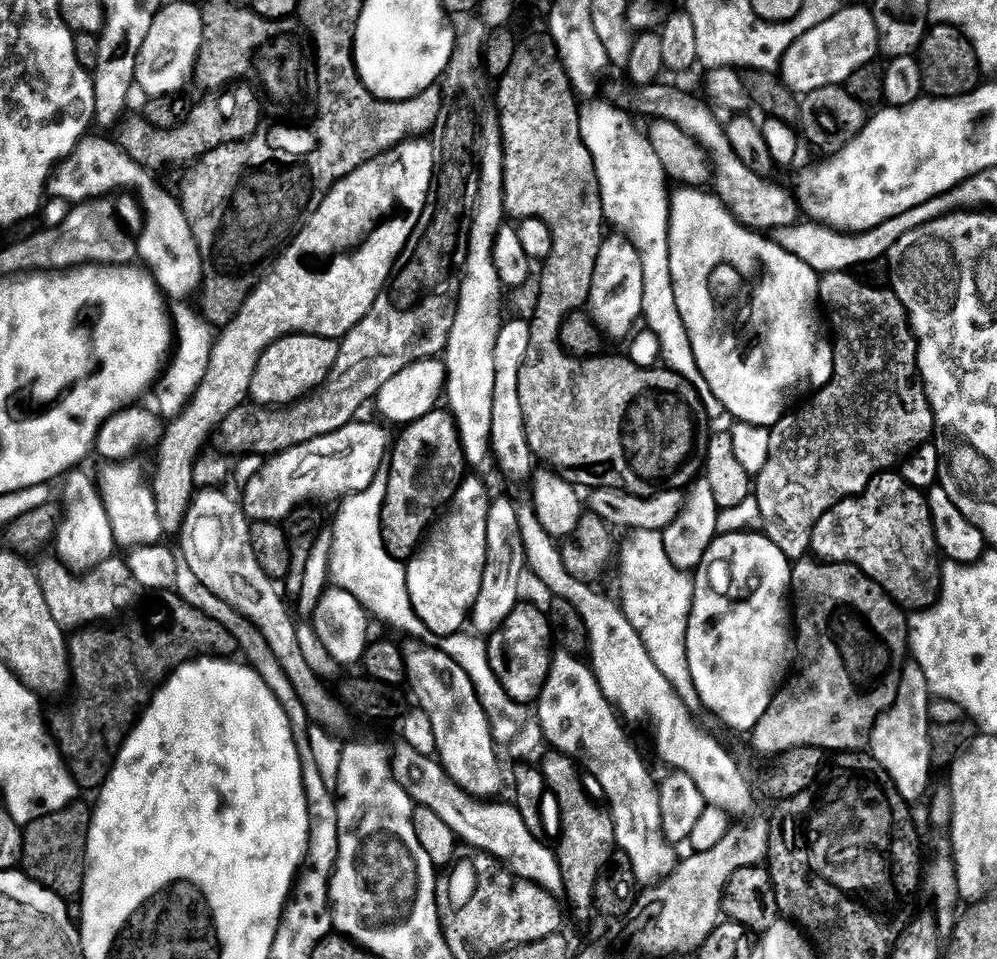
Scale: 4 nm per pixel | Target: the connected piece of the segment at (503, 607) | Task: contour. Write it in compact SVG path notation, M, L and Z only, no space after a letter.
M500 496L491 501L488 505L488 521L486 522L486 546L488 547L488 552L482 556L482 562L484 562L484 573L481 574L480 580L478 579L478 591L476 594L476 599L472 602L472 607L470 609L470 624L473 624L475 631L480 634L485 634L484 632L492 632L501 627L507 621L508 617L512 615L513 612L517 611L518 604L516 604L516 599L520 596L520 564L522 568L522 561L525 559L524 555L524 543L522 542L522 538L520 537L520 527L518 526L518 504L517 501L514 502L512 500L507 500L506 497Z

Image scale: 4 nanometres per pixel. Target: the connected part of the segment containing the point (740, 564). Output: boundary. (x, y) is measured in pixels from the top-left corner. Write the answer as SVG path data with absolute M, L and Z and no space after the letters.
M736 532L732 536L732 553L728 556L728 573L721 582L721 592L712 592L704 601L693 599L692 612L688 615L688 633L686 634L686 654L690 662L692 675L692 688L700 695L700 700L716 716L721 716L732 728L751 729L759 720L769 701L772 700L778 685L785 679L784 667L788 664L788 652L793 651L794 636L790 631L790 589L792 587L792 564L790 558L776 545L775 539L770 535L763 536L760 532Z

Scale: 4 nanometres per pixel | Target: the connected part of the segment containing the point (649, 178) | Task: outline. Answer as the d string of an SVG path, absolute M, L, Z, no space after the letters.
M598 100L596 104L587 104L581 109L579 130L582 131L582 140L586 143L586 148L590 150L591 158L594 160L595 173L598 174L598 184L600 197L602 198L604 219L609 225L619 226L617 228L623 234L629 244L632 244L640 254L641 261L660 260L666 262L669 258L669 210L671 208L670 186L665 168L662 166L657 150L655 150L652 140L640 134L639 128L634 124L633 120L628 116L629 113L625 109L617 108L604 100Z

